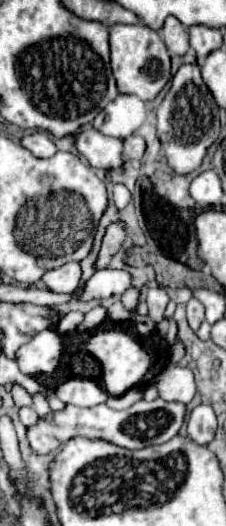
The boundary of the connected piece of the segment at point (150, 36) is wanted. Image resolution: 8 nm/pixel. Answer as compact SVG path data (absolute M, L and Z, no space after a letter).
M114 24L110 26L112 72L122 94L134 94L140 100L154 100L170 80L170 56L160 34L146 24Z

